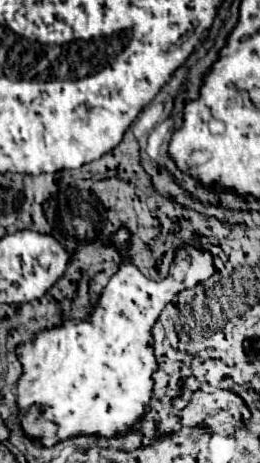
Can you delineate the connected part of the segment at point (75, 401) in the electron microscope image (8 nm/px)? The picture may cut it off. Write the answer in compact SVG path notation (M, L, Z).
M126 226L110 234L104 244L120 252L120 268L110 278L88 320L62 322L56 328L36 334L32 342L18 346L24 368L24 376L16 384L18 404L42 404L46 418L58 422L58 432L42 438L44 446L76 434L116 436L138 428L142 416L148 412L148 400L154 388L152 372L158 368L150 346L150 328L176 294L198 286L214 274L214 260L208 250L182 246L178 270L170 270L164 282L152 282L128 258L130 230Z

